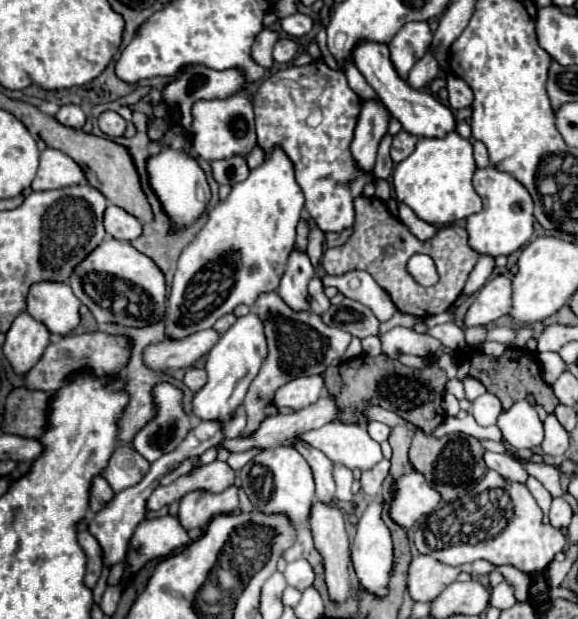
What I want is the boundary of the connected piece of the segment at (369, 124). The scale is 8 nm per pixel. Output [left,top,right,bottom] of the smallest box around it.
[351,101,389,173]

